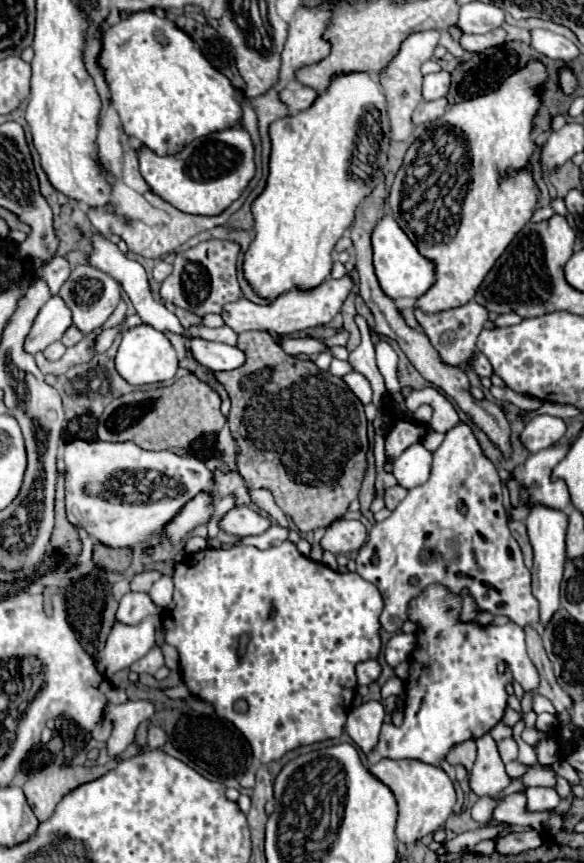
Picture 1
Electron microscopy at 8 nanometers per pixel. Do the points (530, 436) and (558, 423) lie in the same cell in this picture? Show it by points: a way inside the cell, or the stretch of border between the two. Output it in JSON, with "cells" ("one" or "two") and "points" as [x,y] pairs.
{"cells":"one","points":[[543,423]]}

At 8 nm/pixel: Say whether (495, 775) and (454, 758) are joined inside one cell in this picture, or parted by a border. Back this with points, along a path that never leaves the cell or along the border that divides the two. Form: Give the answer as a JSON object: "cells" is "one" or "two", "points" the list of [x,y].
{"cells":"two","points":[[468,772],[470,772],[473,768],[475,757],[477,757],[477,745],[475,745],[475,741]]}

